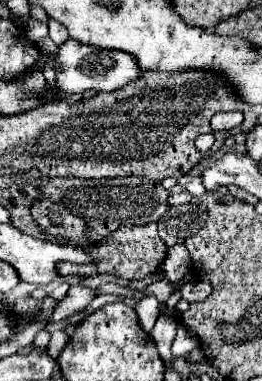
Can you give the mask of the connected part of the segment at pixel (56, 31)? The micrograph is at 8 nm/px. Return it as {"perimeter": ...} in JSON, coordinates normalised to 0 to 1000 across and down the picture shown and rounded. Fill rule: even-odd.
{"perimeter":[[[183,50],[183,76],[191,76],[183,97],[191,97],[214,118],[229,118],[229,113],[244,113],[244,108],[260,102],[260,81],[252,81],[252,71],[244,71],[237,60],[221,60],[221,55],[206,55],[206,50]]]}

